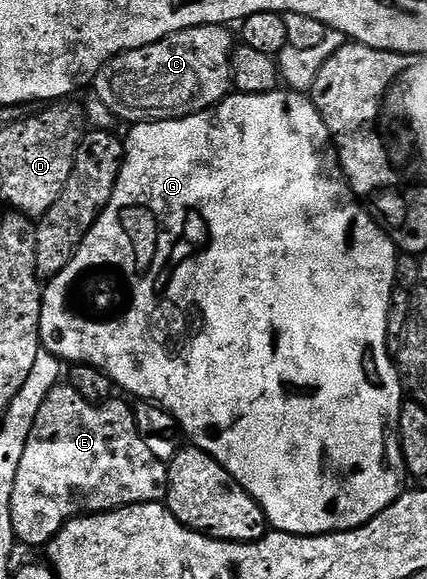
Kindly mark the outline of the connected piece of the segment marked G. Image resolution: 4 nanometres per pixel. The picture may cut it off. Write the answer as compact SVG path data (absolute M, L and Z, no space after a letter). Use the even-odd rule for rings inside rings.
M278 88L266 94L238 94L233 92L209 110L192 114L186 118L167 120L166 122L139 122L136 123L135 130L137 130L137 134L133 134L130 138L127 138L127 164L122 165L119 176L117 177L117 183L115 184L115 192L111 196L111 200L107 204L104 214L100 214L97 217L95 224L91 228L91 232L87 232L87 236L83 240L83 244L78 248L77 254L71 260L71 264L67 264L67 268L63 268L63 272L59 272L54 278L48 279L47 285L44 287L43 297L41 299L42 347L48 353L61 359L62 363L99 368L113 381L114 387L121 389L122 386L127 393L134 394L134 399L158 403L168 414L173 415L178 427L183 431L184 437L186 434L189 437L186 439L192 445L206 449L214 456L221 456L221 453L226 450L233 457L233 466L231 465L233 477L243 480L249 493L256 497L257 503L259 503L265 512L268 525L274 531L283 534L312 536L315 534L338 534L341 530L354 530L363 524L367 524L379 512L386 510L396 498L401 497L403 493L401 477L406 477L407 474L405 465L401 459L401 441L397 439L399 412L403 403L403 387L400 374L395 372L394 359L389 356L388 352L389 305L393 302L393 294L395 295L395 264L399 257L399 251L394 246L393 241L386 236L385 231L381 229L377 219L370 215L368 209L362 205L357 195L353 193L353 189L350 188L349 183L346 182L345 173L341 171L341 163L337 160L335 147L329 136L329 130L323 124L323 120L315 108L312 97L288 88ZM105 261L120 264L119 268L125 272L126 281L137 282L139 284L139 297L132 301L123 320L115 320L108 328L103 328L99 324L96 326L83 324L79 327L76 309L67 304L69 290L76 285L78 277L83 276L82 268L94 267L96 263ZM78 328L79 333L81 333L81 346L73 346L73 330L75 331ZM273 442L278 442L281 446L290 446L289 454L291 457L297 458L297 466L291 467L290 470L285 466L279 467L277 470L278 478L272 478L269 474L253 474L253 470L249 466L254 466L255 469L261 470L264 466L272 464L273 457L277 454L277 446Z

